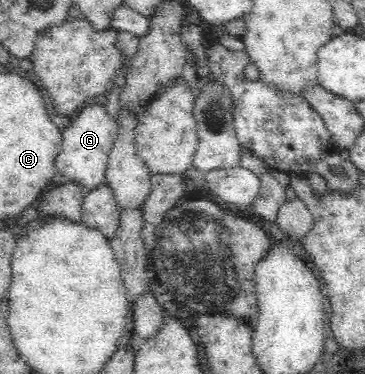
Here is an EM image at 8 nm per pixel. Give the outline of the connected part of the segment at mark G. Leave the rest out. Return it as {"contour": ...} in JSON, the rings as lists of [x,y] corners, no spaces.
{"contour":[[[103,105],[85,107],[77,119],[61,130],[62,143],[57,153],[56,165],[60,174],[67,179],[80,183],[87,189],[95,189],[103,183],[110,149],[113,149],[114,137],[117,136],[117,122],[107,114]]]}

